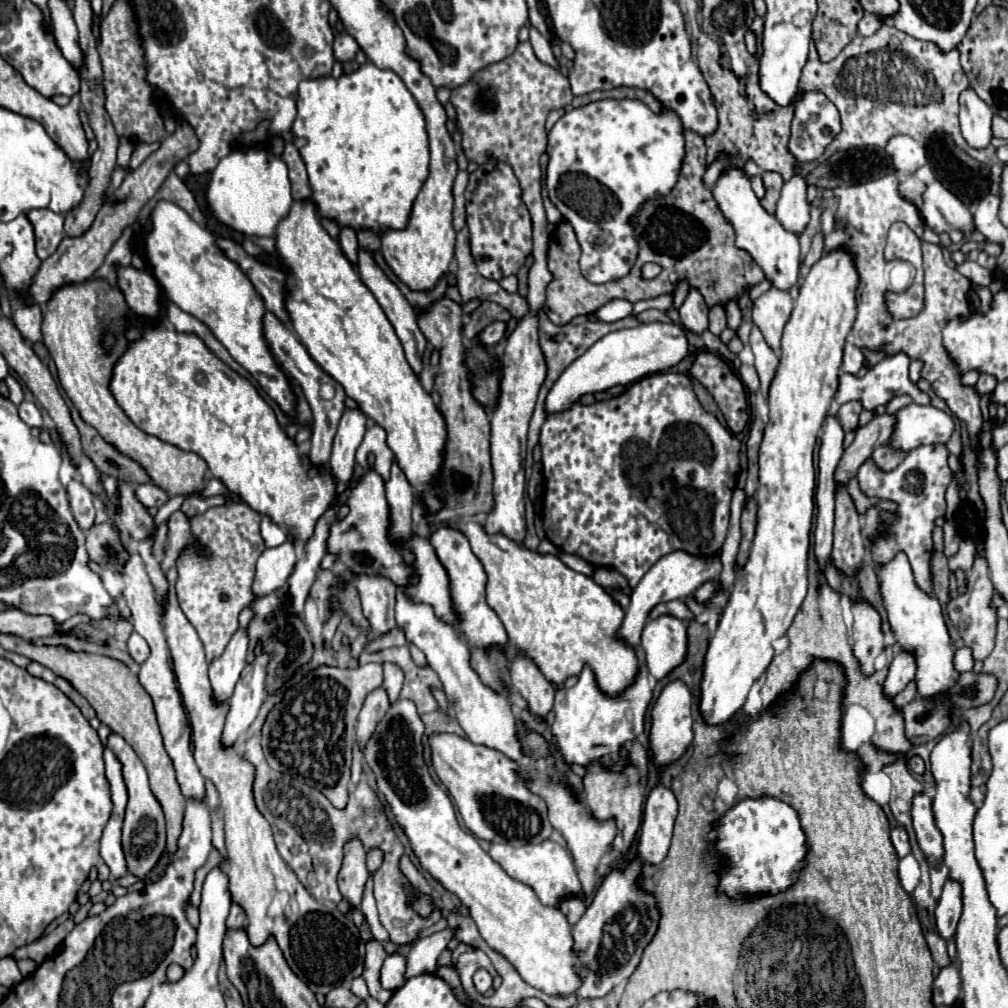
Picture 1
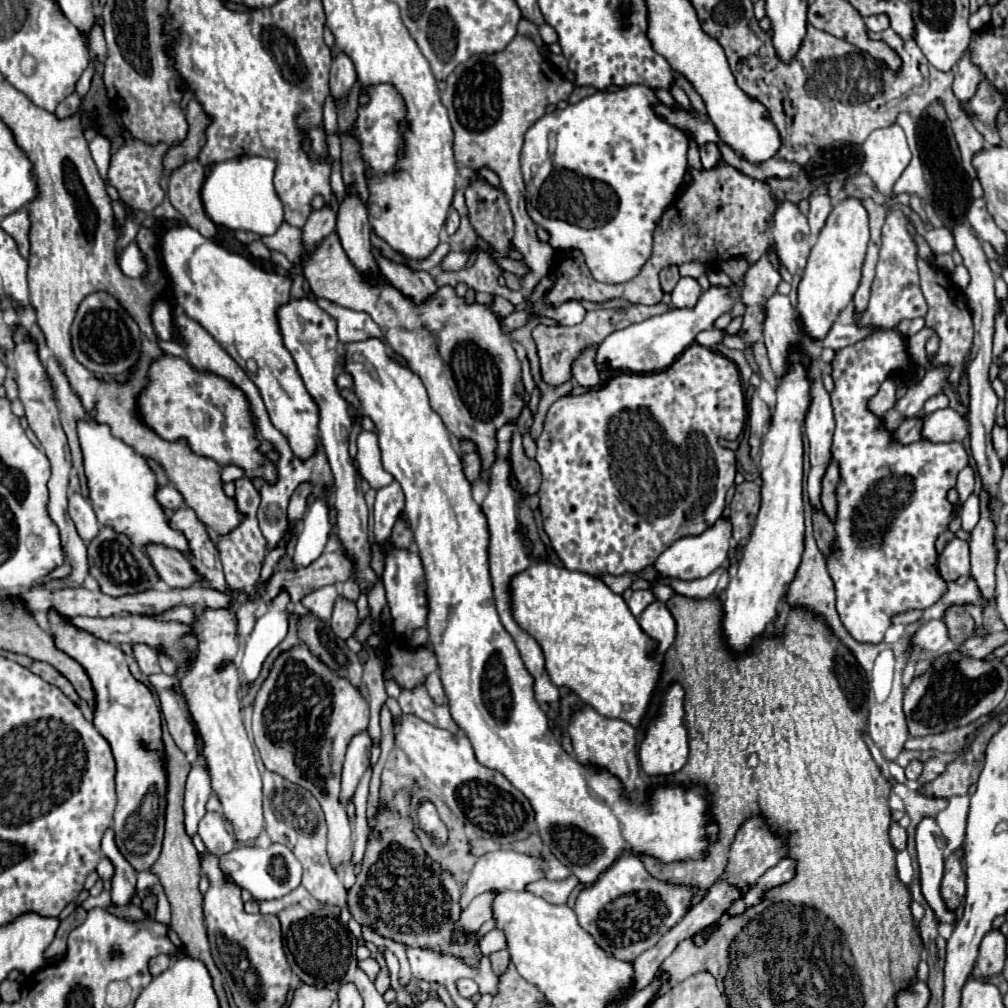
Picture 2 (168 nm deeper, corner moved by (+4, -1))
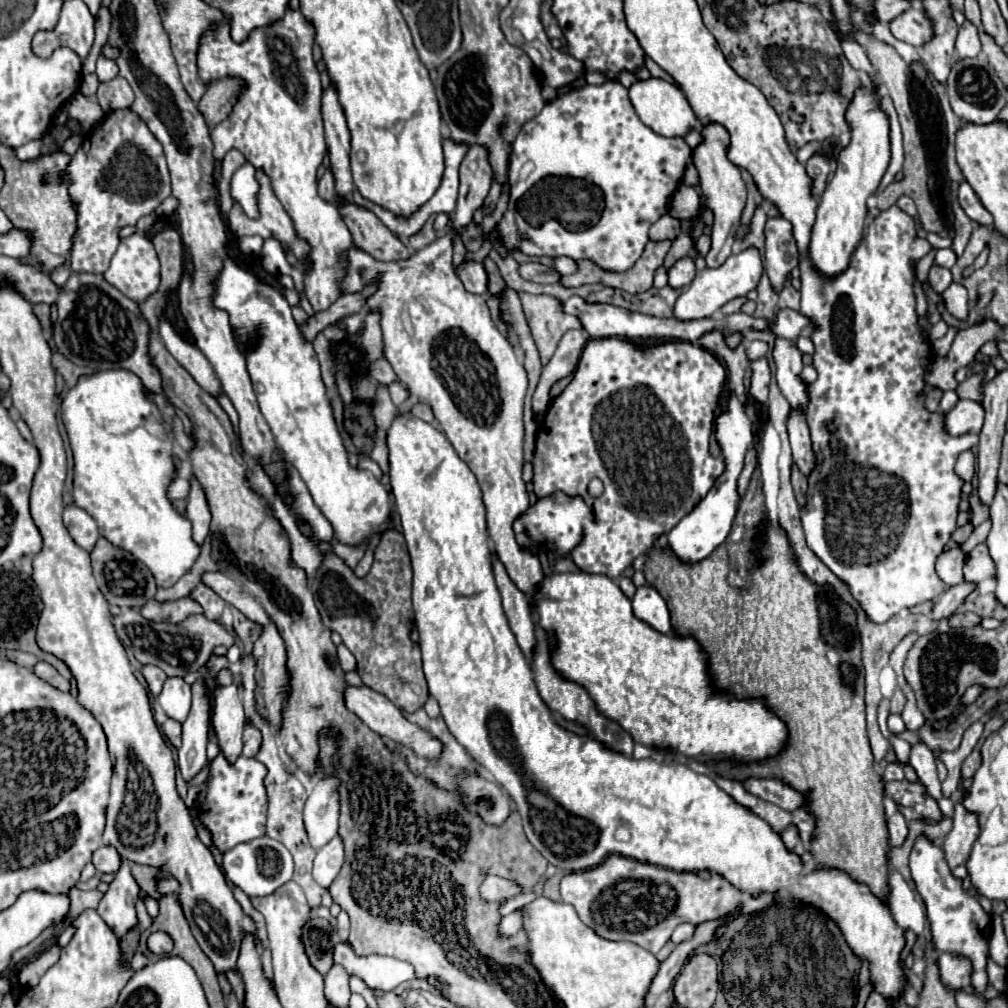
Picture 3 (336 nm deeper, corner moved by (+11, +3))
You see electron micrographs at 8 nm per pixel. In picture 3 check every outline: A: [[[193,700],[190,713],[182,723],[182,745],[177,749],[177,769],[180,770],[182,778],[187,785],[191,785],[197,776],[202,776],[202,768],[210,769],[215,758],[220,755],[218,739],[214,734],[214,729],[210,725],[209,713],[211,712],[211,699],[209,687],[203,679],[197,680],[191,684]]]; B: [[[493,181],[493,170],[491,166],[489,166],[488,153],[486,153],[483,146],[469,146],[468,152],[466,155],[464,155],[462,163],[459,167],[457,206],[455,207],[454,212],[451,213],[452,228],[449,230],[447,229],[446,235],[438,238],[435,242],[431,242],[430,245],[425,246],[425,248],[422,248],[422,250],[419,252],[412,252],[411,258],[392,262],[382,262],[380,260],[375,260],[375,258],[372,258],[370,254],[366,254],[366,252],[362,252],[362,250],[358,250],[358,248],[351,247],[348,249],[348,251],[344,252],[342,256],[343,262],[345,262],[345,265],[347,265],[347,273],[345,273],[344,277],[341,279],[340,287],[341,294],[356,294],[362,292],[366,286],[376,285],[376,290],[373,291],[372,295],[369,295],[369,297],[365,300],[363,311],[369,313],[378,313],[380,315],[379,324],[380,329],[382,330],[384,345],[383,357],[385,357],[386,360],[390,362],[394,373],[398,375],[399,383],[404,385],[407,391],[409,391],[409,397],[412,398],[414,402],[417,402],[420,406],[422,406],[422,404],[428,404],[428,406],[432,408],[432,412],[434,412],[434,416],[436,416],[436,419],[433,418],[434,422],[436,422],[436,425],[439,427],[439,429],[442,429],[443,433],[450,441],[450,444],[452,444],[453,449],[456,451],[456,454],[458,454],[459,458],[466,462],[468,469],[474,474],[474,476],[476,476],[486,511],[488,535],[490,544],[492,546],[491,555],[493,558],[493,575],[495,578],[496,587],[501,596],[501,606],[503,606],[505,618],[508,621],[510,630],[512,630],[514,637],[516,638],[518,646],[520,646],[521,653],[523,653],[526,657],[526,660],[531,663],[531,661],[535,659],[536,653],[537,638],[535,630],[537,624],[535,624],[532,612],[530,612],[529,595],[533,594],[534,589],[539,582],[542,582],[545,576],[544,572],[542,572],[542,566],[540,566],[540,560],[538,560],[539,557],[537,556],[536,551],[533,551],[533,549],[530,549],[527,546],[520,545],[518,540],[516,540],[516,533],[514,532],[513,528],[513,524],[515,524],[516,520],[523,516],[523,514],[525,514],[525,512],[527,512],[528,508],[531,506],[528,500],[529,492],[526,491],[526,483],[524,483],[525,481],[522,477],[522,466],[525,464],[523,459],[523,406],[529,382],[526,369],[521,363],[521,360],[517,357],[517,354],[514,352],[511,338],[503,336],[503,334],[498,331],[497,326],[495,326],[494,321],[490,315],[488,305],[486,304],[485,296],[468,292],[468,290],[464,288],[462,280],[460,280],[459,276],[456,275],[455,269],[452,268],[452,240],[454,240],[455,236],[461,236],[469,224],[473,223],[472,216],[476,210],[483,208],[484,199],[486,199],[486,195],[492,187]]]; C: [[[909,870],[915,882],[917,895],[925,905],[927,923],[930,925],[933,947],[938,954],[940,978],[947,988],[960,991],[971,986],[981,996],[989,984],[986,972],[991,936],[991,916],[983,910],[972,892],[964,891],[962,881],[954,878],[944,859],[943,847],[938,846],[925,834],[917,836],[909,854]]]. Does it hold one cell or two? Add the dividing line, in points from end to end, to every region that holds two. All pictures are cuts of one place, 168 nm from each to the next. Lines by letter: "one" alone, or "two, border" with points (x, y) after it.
A: two, border (211, 726), (205, 746), (207, 767)
B: two, border (492, 550), (498, 555), (509, 577), (528, 595)
C: two, border (938, 952), (950, 951), (964, 955), (973, 967), (971, 983)

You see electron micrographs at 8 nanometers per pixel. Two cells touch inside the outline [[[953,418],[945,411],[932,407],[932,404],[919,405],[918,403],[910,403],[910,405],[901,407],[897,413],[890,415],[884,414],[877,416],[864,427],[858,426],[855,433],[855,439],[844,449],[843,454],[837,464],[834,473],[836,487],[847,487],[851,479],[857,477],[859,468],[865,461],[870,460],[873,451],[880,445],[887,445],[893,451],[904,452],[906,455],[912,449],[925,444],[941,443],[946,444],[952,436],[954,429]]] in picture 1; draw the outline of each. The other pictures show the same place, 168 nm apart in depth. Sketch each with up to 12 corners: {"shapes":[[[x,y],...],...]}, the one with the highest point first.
{"shapes":[[[932,404],[895,412],[887,446],[946,444],[953,418]],[[895,415],[877,416],[858,426],[834,473],[847,487],[873,451],[889,441]]]}

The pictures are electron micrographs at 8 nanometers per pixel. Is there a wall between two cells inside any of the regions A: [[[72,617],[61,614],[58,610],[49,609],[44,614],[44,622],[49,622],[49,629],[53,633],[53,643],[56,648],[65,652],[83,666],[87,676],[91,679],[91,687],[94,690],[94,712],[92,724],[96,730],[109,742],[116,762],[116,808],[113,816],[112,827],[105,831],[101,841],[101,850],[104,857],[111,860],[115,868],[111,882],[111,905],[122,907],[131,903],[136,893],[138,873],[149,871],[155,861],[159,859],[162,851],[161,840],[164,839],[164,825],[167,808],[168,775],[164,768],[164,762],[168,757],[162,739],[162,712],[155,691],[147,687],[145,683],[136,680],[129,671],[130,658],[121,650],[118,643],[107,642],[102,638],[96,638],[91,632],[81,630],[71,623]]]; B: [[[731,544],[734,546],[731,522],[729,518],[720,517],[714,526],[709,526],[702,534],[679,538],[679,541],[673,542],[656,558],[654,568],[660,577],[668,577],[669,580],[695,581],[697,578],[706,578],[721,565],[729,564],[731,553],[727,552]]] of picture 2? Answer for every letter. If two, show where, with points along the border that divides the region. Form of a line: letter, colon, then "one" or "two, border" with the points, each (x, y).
A: two, border (112, 827), (114, 844), (118, 852), (137, 873)
B: one

